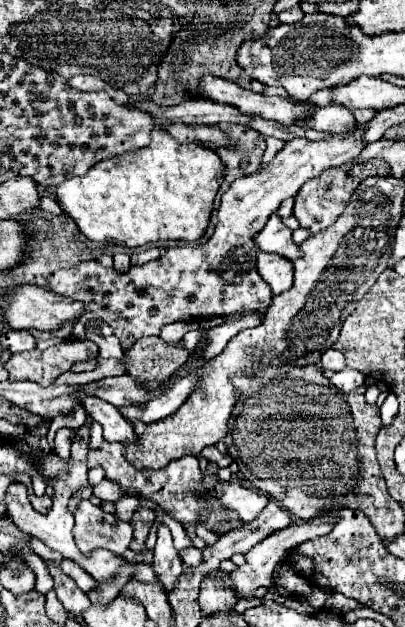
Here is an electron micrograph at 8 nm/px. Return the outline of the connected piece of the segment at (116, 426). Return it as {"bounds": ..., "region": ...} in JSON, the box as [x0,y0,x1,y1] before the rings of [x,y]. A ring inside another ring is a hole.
{"bounds":[77,392,136,443],"region":[[[85,392],[77,394],[77,400],[83,404],[87,414],[93,416],[95,422],[103,426],[103,437],[108,442],[133,443],[136,442],[133,427],[121,416],[117,407]]]}

